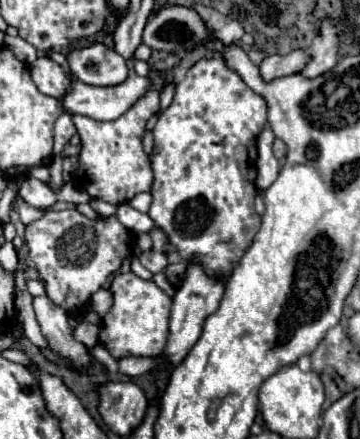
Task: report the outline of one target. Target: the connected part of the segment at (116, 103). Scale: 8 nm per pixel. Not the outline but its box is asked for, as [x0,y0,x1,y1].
[63,60,153,121]

